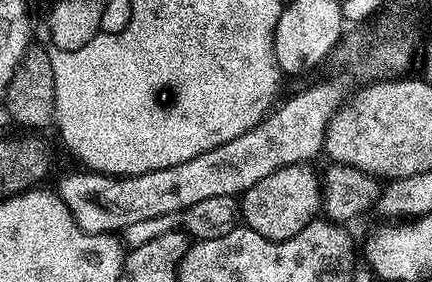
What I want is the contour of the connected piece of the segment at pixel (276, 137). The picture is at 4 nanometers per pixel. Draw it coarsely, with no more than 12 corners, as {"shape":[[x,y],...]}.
{"shape":[[312,86],[244,136],[143,174],[70,174],[84,232],[181,215],[313,163],[340,97]]}

